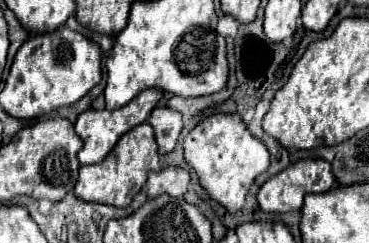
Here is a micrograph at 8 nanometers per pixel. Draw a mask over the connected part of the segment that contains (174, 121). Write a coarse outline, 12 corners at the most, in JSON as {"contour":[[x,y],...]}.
{"contour":[[156,107],[148,123],[154,129],[158,153],[174,149],[182,115]]}

